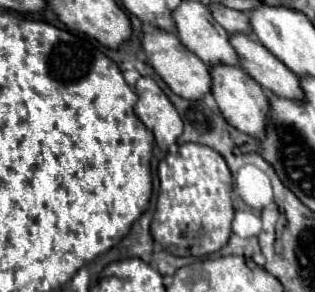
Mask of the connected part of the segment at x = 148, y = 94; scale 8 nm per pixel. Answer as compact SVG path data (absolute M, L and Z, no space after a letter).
M139 78L135 84L135 92L139 96L135 114L153 132L157 146L161 150L167 150L183 132L179 112L153 78Z

